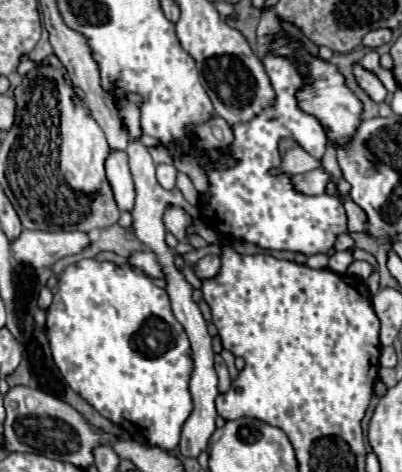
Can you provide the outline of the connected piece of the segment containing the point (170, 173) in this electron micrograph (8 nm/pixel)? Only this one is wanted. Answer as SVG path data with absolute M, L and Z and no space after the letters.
M158 165L156 169L156 177L158 177L158 183L164 187L164 189L174 189L174 181L176 181L176 167L174 165Z

